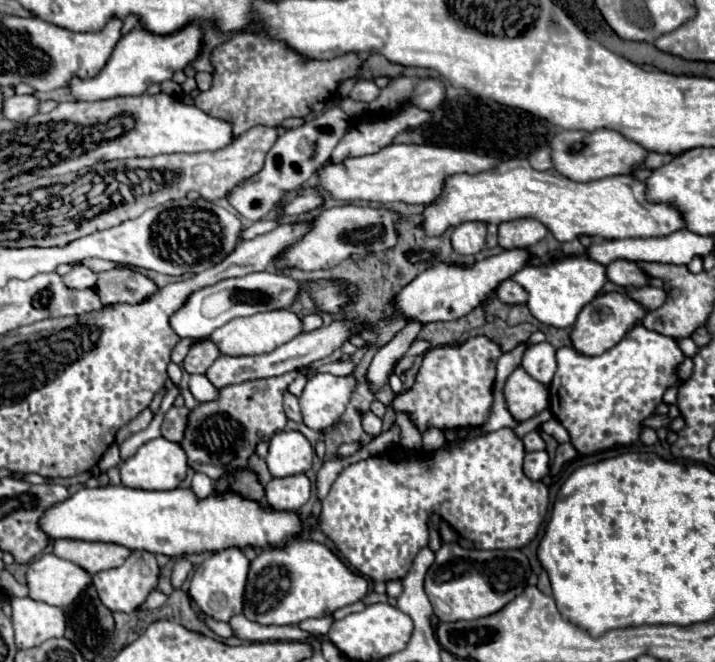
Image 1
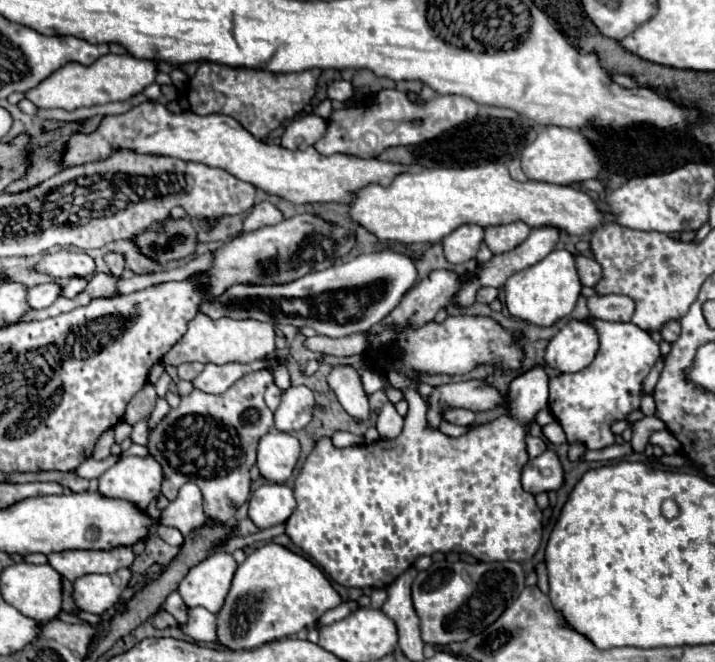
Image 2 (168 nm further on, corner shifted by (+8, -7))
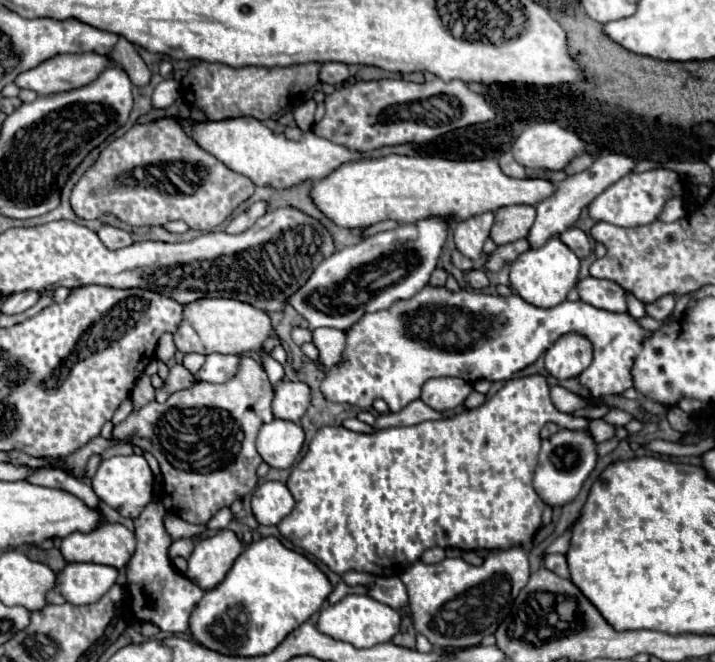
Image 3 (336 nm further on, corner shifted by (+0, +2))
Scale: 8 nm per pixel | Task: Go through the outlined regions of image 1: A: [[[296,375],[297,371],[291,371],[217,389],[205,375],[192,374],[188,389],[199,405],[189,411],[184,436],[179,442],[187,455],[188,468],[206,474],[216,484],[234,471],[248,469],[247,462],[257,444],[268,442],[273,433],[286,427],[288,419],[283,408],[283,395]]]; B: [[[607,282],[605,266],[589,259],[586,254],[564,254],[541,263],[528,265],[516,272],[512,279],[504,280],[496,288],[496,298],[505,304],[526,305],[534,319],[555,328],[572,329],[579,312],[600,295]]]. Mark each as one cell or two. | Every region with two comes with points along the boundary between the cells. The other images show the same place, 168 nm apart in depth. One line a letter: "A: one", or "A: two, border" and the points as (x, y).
A: two, border (218, 389), (217, 396), (214, 399), (199, 403)
B: two, border (511, 279), (524, 289), (526, 304)

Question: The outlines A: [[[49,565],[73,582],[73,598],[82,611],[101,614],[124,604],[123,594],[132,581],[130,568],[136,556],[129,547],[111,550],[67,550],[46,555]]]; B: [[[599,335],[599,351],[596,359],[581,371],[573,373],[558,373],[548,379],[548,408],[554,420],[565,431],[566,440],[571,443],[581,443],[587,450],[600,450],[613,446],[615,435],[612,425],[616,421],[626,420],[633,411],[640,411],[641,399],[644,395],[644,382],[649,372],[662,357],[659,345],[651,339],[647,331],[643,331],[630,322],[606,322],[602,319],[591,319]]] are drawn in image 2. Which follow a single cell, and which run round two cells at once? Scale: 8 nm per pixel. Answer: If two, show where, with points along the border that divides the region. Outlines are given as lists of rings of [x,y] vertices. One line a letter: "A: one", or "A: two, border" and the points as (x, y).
A: two, border (129, 567), (123, 566), (109, 573), (84, 574), (73, 582)
B: one

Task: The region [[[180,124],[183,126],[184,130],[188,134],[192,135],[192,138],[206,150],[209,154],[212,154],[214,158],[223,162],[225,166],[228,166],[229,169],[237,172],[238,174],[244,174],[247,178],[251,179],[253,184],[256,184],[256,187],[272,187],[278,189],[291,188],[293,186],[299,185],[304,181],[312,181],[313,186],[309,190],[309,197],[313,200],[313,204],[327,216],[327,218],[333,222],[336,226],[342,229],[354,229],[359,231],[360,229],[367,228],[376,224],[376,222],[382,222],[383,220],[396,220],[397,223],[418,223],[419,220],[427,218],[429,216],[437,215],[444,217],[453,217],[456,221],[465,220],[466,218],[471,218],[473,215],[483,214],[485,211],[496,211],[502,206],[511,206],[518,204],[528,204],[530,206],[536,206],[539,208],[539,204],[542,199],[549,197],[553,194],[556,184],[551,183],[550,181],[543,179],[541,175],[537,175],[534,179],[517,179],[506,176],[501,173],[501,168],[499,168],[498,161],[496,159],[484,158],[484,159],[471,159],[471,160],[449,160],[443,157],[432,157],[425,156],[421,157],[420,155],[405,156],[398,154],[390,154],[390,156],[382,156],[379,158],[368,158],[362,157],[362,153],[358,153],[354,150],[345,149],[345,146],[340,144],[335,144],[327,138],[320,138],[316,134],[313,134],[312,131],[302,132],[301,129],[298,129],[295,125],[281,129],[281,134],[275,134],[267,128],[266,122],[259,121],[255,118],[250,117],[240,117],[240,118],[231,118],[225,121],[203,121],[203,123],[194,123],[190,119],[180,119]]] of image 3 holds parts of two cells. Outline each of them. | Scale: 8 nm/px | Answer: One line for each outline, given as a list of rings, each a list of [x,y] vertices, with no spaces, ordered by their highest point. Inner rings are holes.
[[[250,117],[203,123],[180,119],[180,124],[206,152],[229,169],[247,176],[256,187],[291,188],[304,181],[325,178],[345,162],[362,159],[362,153],[320,138],[312,131],[302,132],[295,125],[281,129],[281,134],[275,134],[267,128],[269,124]]]
[[[390,154],[390,156],[382,156],[379,158],[362,157],[362,159],[359,161],[345,162],[345,164],[341,164],[341,166],[333,170],[331,174],[326,175],[325,178],[312,180],[312,183],[313,186],[311,186],[309,190],[309,197],[311,200],[313,200],[313,204],[317,206],[320,212],[327,216],[327,218],[336,226],[342,229],[354,229],[357,231],[372,226],[373,224],[376,224],[376,222],[382,222],[383,220],[396,220],[397,223],[403,224],[418,223],[418,221],[423,218],[437,215],[444,217],[453,217],[456,221],[461,221],[465,220],[466,218],[471,218],[471,216],[473,215],[483,214],[483,212],[485,211],[496,211],[502,206],[528,204],[530,206],[536,206],[537,208],[539,208],[541,200],[553,194],[556,187],[556,184],[553,184],[550,181],[543,179],[541,175],[537,175],[534,179],[517,179],[506,176],[505,174],[501,173],[501,168],[499,168],[498,161],[496,159],[484,158],[471,160],[449,160],[443,157],[421,157],[418,154],[414,157],[398,154]]]

